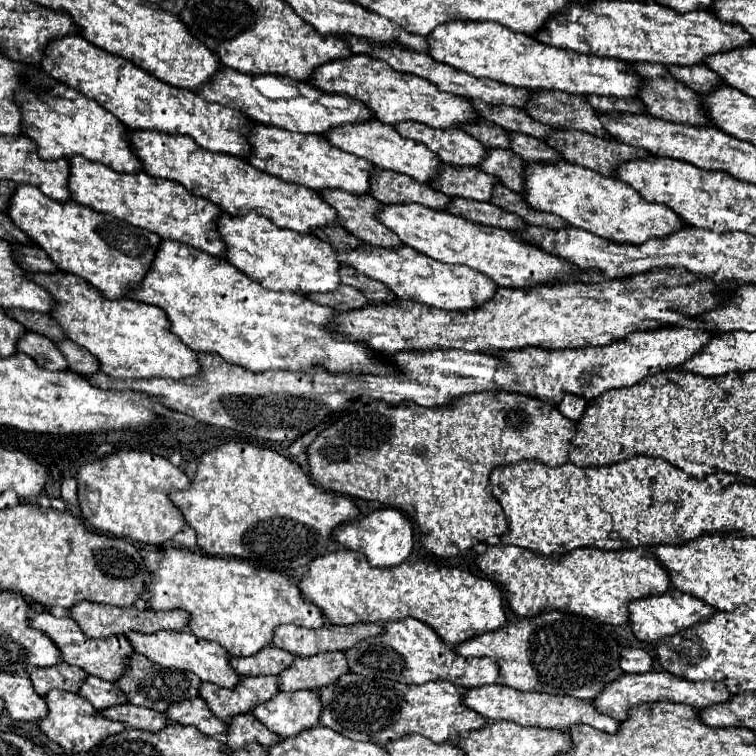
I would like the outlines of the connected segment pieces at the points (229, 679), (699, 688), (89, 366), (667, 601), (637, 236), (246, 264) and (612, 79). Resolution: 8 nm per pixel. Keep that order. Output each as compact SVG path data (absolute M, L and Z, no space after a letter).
M157 631L151 635L143 635L143 633L127 633L133 649L145 657L149 657L151 661L163 665L163 667L173 667L173 669L181 669L181 671L191 671L195 673L201 681L209 681L215 683L219 687L225 689L235 689L237 683L241 683L241 675L231 667L231 655L229 651L225 651L223 647L219 647L217 643L211 641L203 641L199 637L195 637L191 631Z
M653 671L653 673L643 673L643 675L623 675L621 679L605 685L605 689L599 693L599 697L593 701L593 705L597 707L597 711L617 719L617 721L625 721L629 711L635 705L643 705L643 703L657 703L657 701L671 701L671 703L685 703L691 705L695 709L705 709L717 703L725 703L729 701L733 695L723 687L723 683L715 683L715 681L689 681L677 675L671 675L667 671Z
M71 339L59 341L57 347L67 357L69 369L79 371L83 375L93 375L99 371L99 359L95 359L95 355L91 355L89 351L83 351L83 347L79 347L77 343L71 343Z
M669 589L665 595L657 595L657 597L645 597L645 599L637 599L631 603L631 627L637 639L647 641L647 643L657 643L663 641L675 633L679 633L681 629L691 627L693 623L705 621L711 615L715 615L715 607L707 605L705 601L691 597L687 593L681 593L677 589Z
M555 161L555 163L529 163L525 167L525 201L539 209L539 211L545 211L545 213L555 213L559 215L563 221L567 221L569 225L573 227L581 227L593 235L599 235L599 237L605 237L609 241L615 241L615 243L629 243L629 245L635 245L637 241L647 241L647 239L653 239L653 237L667 237L671 235L673 231L681 231L685 227L685 221L675 213L671 211L667 205L653 205L653 203L645 203L645 199L641 195L637 195L637 191L623 183L623 181L617 181L613 177L603 177L599 175L597 171L591 171L591 169L585 169L585 167L579 167L579 165L573 165L569 161Z
M247 213L241 217L221 215L219 233L227 245L227 261L243 271L249 279L271 291L295 291L295 293L325 293L339 287L339 267L335 261L335 249L317 239L311 233L297 233L273 225L269 219Z
M449 21L429 33L429 55L475 77L487 77L505 85L525 89L557 89L575 95L613 95L635 99L643 79L635 75L629 63L619 59L599 59L597 55L579 55L575 51L539 43L531 35L507 31L501 23Z

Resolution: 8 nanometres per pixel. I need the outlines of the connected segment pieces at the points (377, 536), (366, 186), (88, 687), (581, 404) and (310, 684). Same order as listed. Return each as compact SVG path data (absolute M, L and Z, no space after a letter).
M385 507L369 513L367 517L359 517L357 521L337 527L337 531L333 533L333 539L339 541L343 547L349 547L353 551L367 555L373 567L395 567L409 559L415 545L415 531L411 521L401 511Z
M257 125L251 131L251 147L253 153L247 157L247 161L253 167L259 167L261 171L275 175L287 183L297 183L303 187L309 187L307 183L321 183L313 185L313 189L341 189L353 195L365 195L371 191L373 163L341 151L339 147L331 145L323 135L301 135L287 129Z
M87 677L79 695L83 695L87 701L91 701L93 707L99 711L109 709L113 705L127 703L127 695L123 695L121 687L105 681L105 679L99 679L99 677Z
M565 395L563 401L561 401L557 407L559 407L559 411L561 411L563 415L567 415L567 419L577 421L579 417L583 417L587 403L589 403L589 401L579 399L577 395Z
M319 653L313 657L299 657L289 669L279 675L281 691L299 691L299 689L321 689L339 675L349 673L345 653Z

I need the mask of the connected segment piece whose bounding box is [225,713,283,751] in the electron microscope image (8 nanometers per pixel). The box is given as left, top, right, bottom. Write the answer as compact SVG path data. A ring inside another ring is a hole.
M245 713L231 719L225 743L237 751L237 749L249 747L251 743L261 743L265 747L271 747L273 743L279 743L281 739L283 739L281 735L267 731L267 727L263 727L263 723L259 723L259 719L253 717L253 713Z

